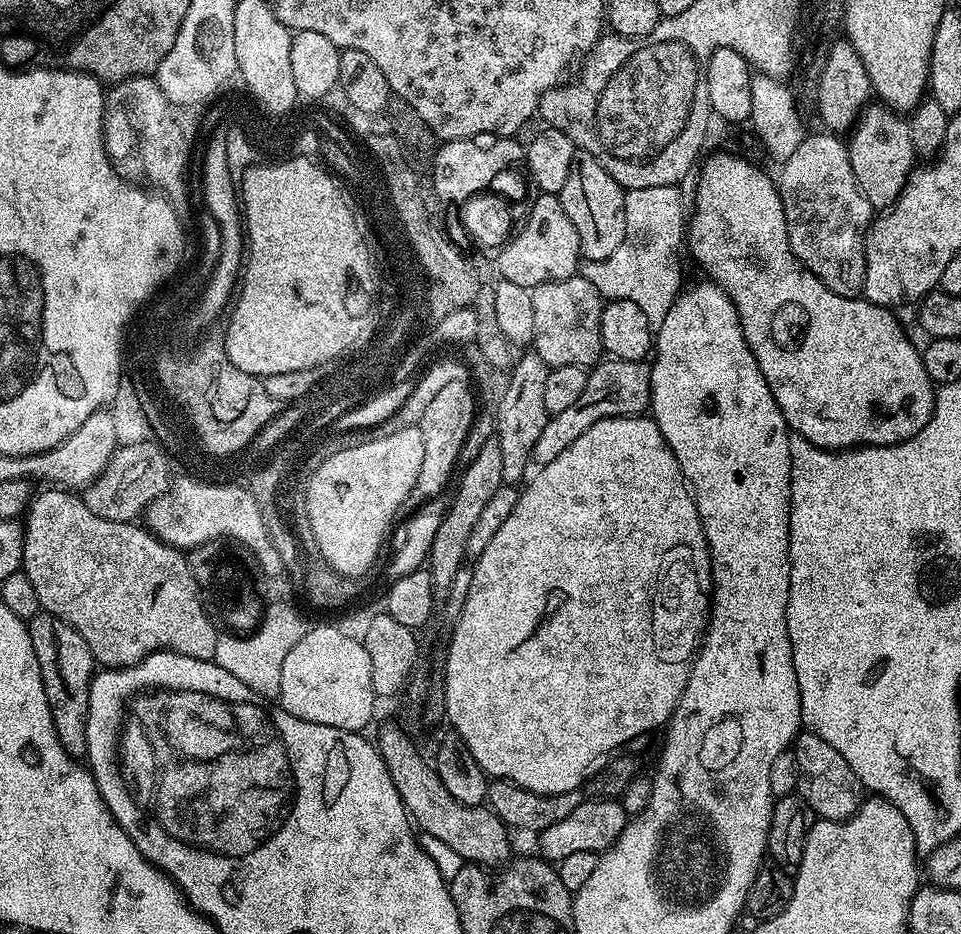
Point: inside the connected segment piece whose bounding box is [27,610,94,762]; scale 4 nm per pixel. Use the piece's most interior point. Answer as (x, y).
(66, 666)

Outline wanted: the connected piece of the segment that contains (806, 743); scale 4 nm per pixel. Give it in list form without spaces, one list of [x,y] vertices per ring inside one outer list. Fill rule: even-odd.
[[[804,730],[794,741],[796,752],[796,788],[795,795],[803,798],[806,806],[810,806],[813,813],[822,820],[849,820],[859,810],[866,799],[866,790],[850,770],[846,758],[830,746],[830,742],[822,742],[822,738],[813,732]]]

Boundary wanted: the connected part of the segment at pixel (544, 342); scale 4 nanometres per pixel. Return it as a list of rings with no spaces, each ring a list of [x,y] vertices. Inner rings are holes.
[[[577,274],[531,289],[534,302],[535,351],[544,357],[549,369],[558,366],[592,366],[601,359],[604,343],[600,333],[605,301],[593,282]]]

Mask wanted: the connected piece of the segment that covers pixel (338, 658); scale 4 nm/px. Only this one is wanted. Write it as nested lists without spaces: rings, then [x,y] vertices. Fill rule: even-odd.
[[[309,627],[305,631],[304,637],[300,639],[294,646],[294,650],[290,650],[290,654],[286,654],[286,662],[282,662],[282,686],[278,703],[281,708],[285,708],[290,714],[294,714],[294,718],[302,718],[306,722],[318,722],[322,726],[334,726],[338,730],[346,730],[347,732],[365,731],[364,727],[372,720],[372,711],[376,708],[378,697],[374,686],[370,682],[370,654],[366,654],[363,643],[359,639],[356,640],[352,636],[347,636],[340,628],[312,628]]]

